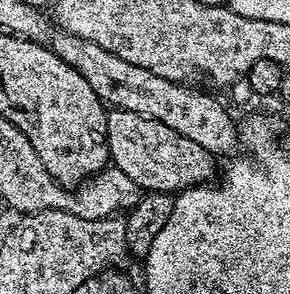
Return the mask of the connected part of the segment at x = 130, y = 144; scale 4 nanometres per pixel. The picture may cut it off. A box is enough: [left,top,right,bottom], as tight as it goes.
[105,109,218,192]

